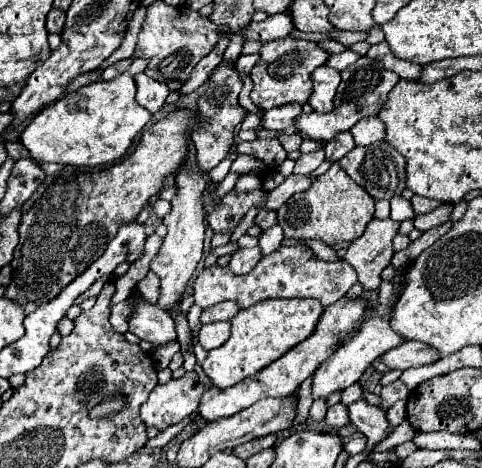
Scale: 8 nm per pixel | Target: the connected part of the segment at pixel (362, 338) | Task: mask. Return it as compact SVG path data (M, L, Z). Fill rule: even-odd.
M383 280L379 286L379 300L373 306L373 310L367 314L367 320L363 320L361 328L349 338L345 340L345 344L339 346L339 350L335 354L331 354L313 374L313 386L311 386L311 396L313 400L321 400L327 398L333 392L341 392L345 388L349 388L351 384L355 384L359 380L359 376L365 372L365 368L377 360L383 352L399 346L403 342L403 338L399 334L395 334L389 326L389 318L391 318L391 302L393 302L393 286L389 280Z

